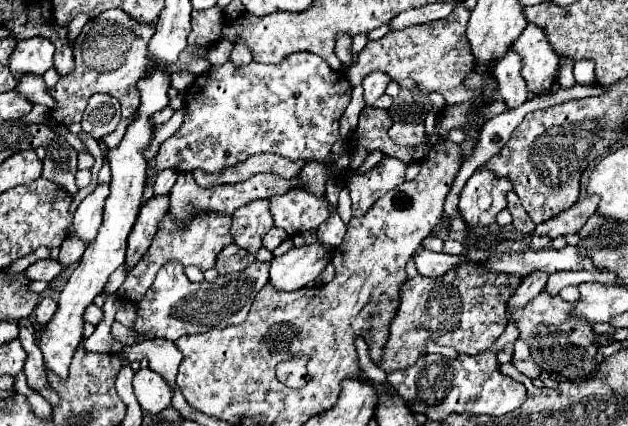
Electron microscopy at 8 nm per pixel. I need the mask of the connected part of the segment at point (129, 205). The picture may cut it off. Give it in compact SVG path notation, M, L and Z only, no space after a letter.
M156 67L156 71L150 77L140 81L138 117L128 127L122 143L116 149L106 151L106 157L108 157L108 163L110 163L110 169L112 169L112 181L110 181L110 197L108 197L106 207L104 207L102 225L98 229L96 239L88 245L88 249L84 251L82 261L76 265L76 269L72 271L66 287L62 289L60 299L58 299L56 315L52 317L52 321L48 325L44 325L40 329L42 331L40 349L44 353L44 363L46 363L48 369L52 369L60 377L68 377L70 359L72 359L72 355L74 355L74 351L76 351L76 347L82 339L84 309L102 291L102 287L106 285L112 271L124 263L126 239L128 239L128 233L134 225L134 219L138 217L140 205L142 205L142 191L144 191L144 179L146 179L146 167L148 167L142 151L152 141L152 125L148 121L148 115L152 115L154 111L160 111L168 105L168 95L166 95L168 87L170 87L170 73L162 71L160 67Z

